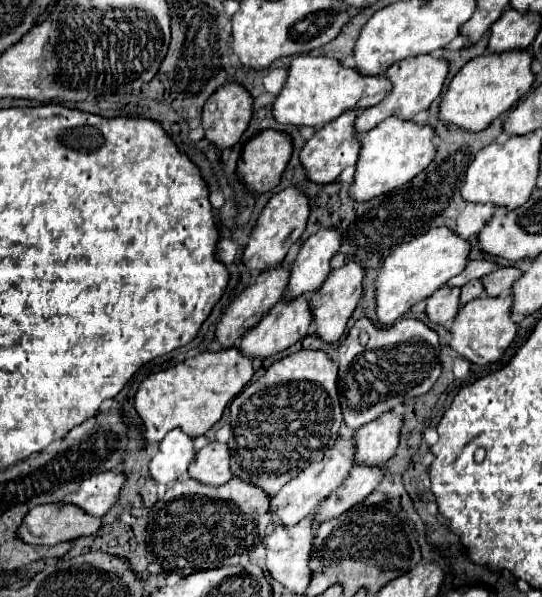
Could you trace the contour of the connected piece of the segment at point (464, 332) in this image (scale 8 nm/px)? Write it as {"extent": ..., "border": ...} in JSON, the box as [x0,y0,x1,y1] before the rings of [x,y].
{"extent":[451,295,519,365],"border":[[[511,295],[505,297],[479,297],[469,301],[467,305],[461,307],[451,331],[453,331],[453,339],[451,339],[451,347],[465,359],[469,359],[471,363],[477,365],[487,365],[497,361],[505,349],[515,341],[515,335],[519,331],[519,323],[511,321],[511,305],[513,299]]]}

